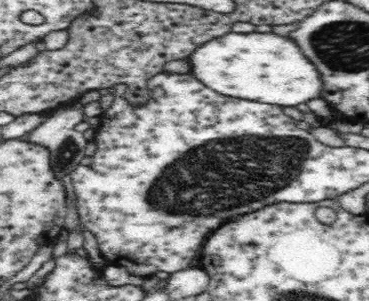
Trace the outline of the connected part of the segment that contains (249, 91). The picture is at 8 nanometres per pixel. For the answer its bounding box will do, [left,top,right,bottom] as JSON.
[189,33,323,107]

